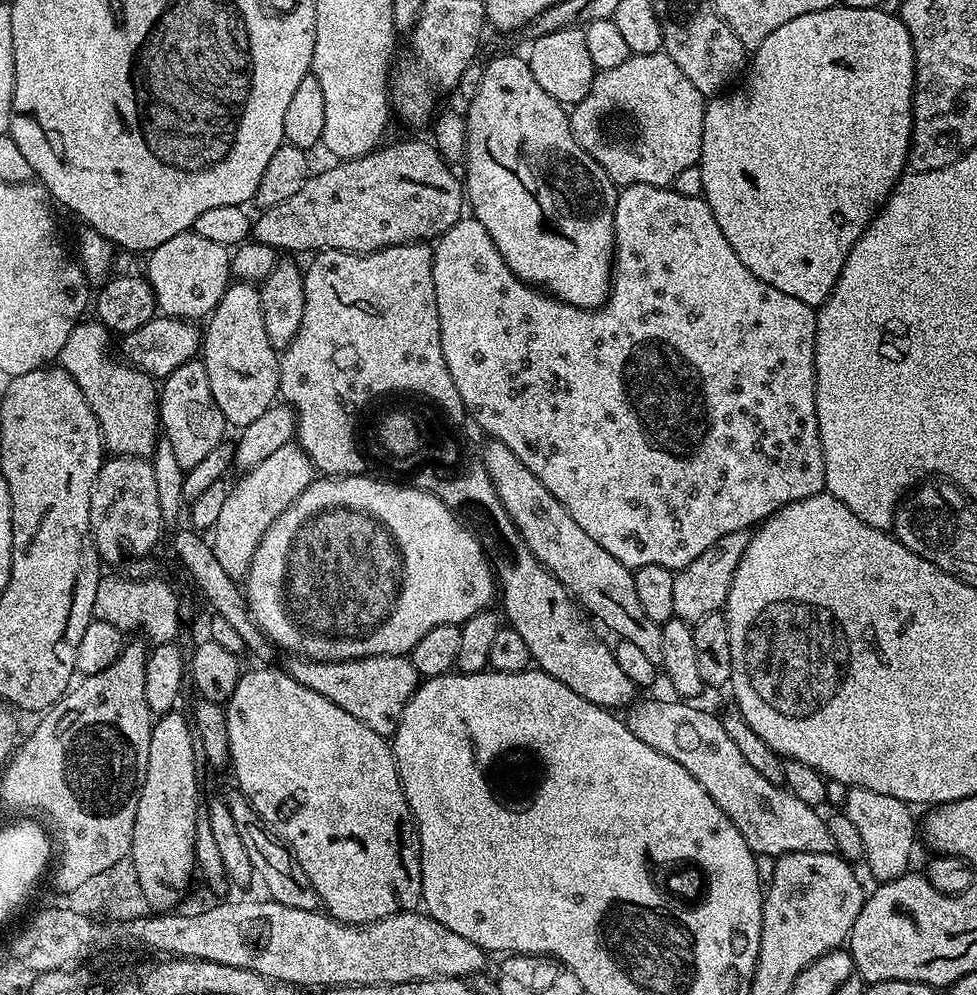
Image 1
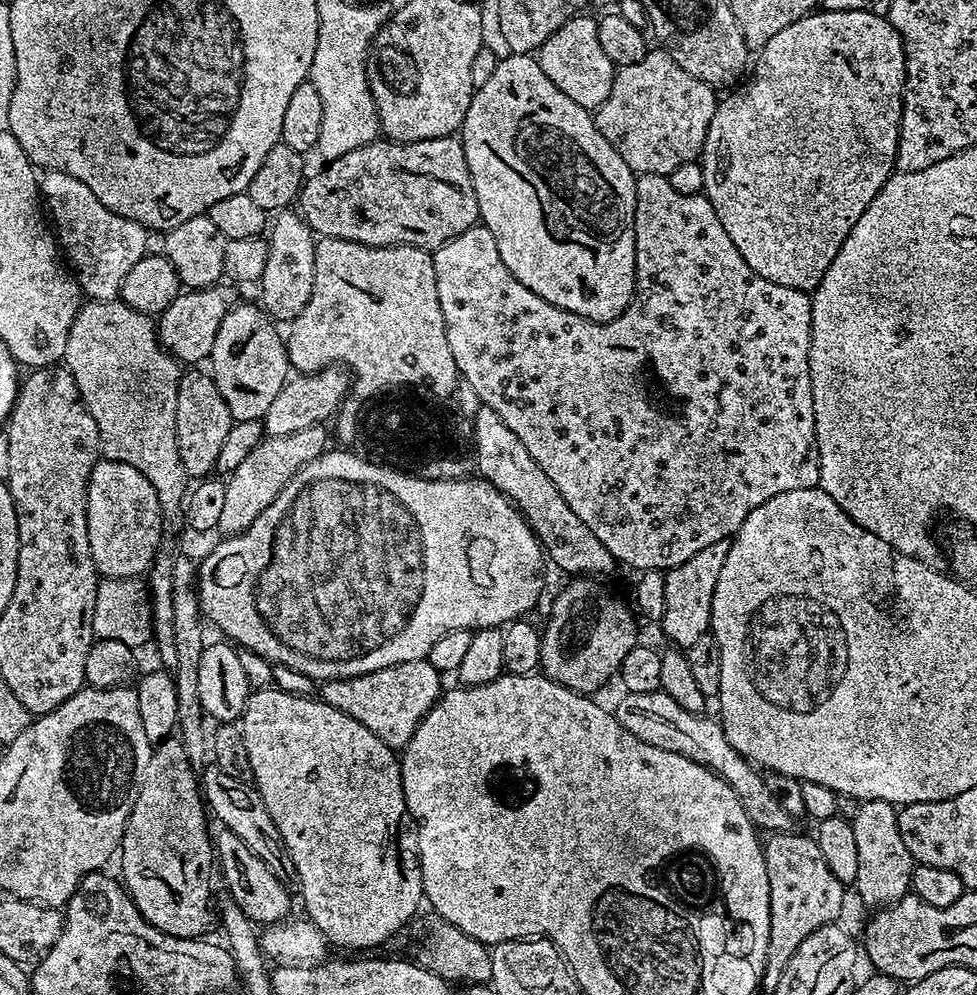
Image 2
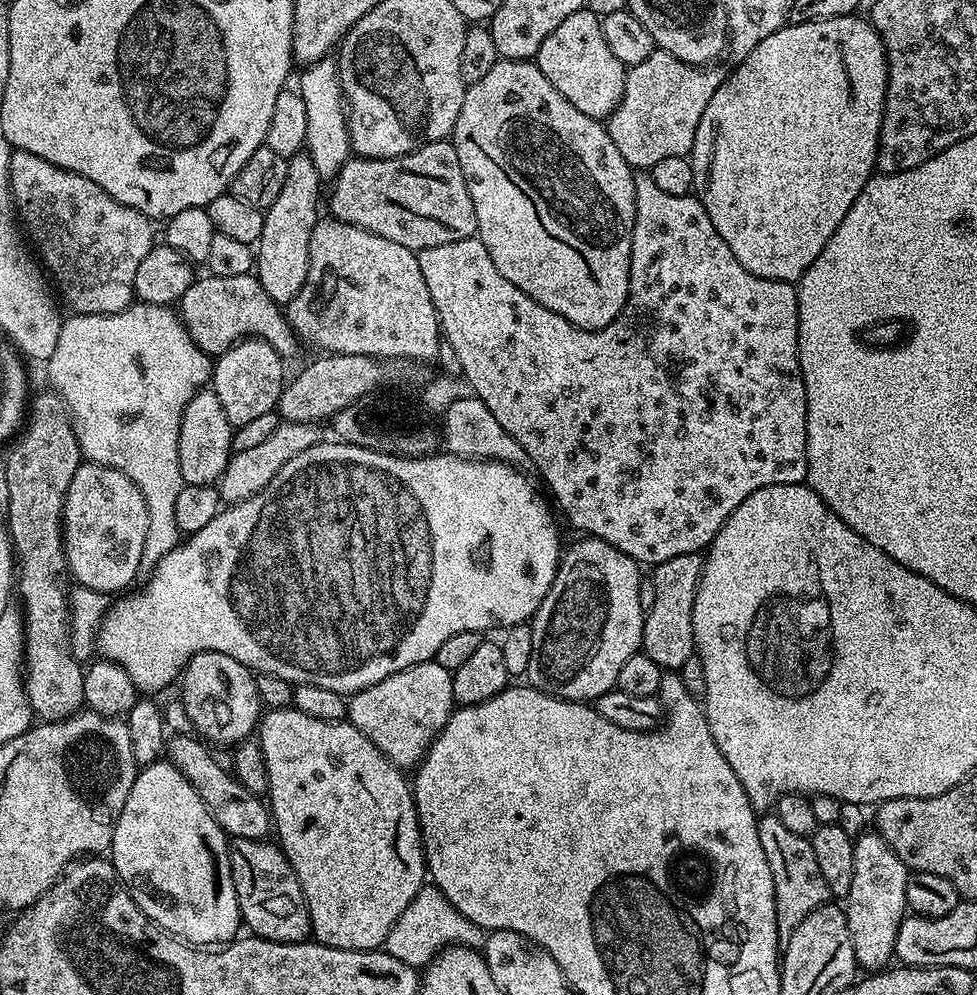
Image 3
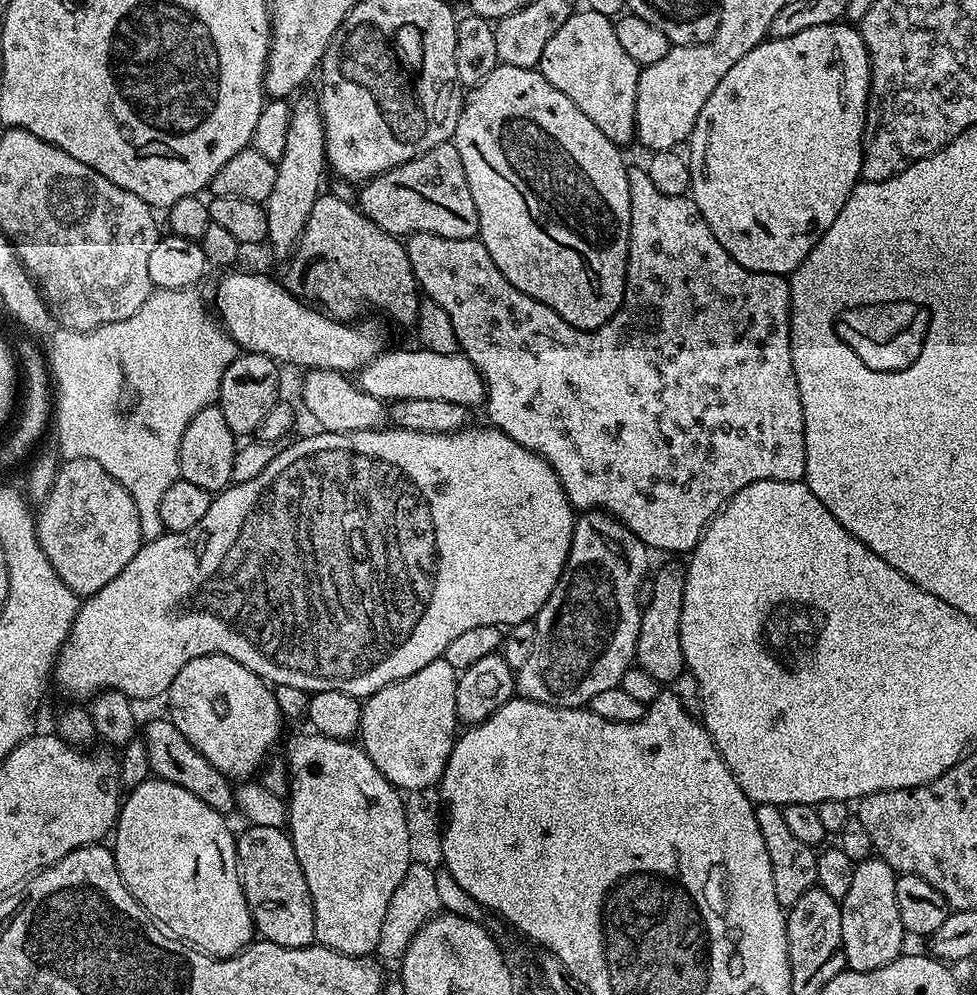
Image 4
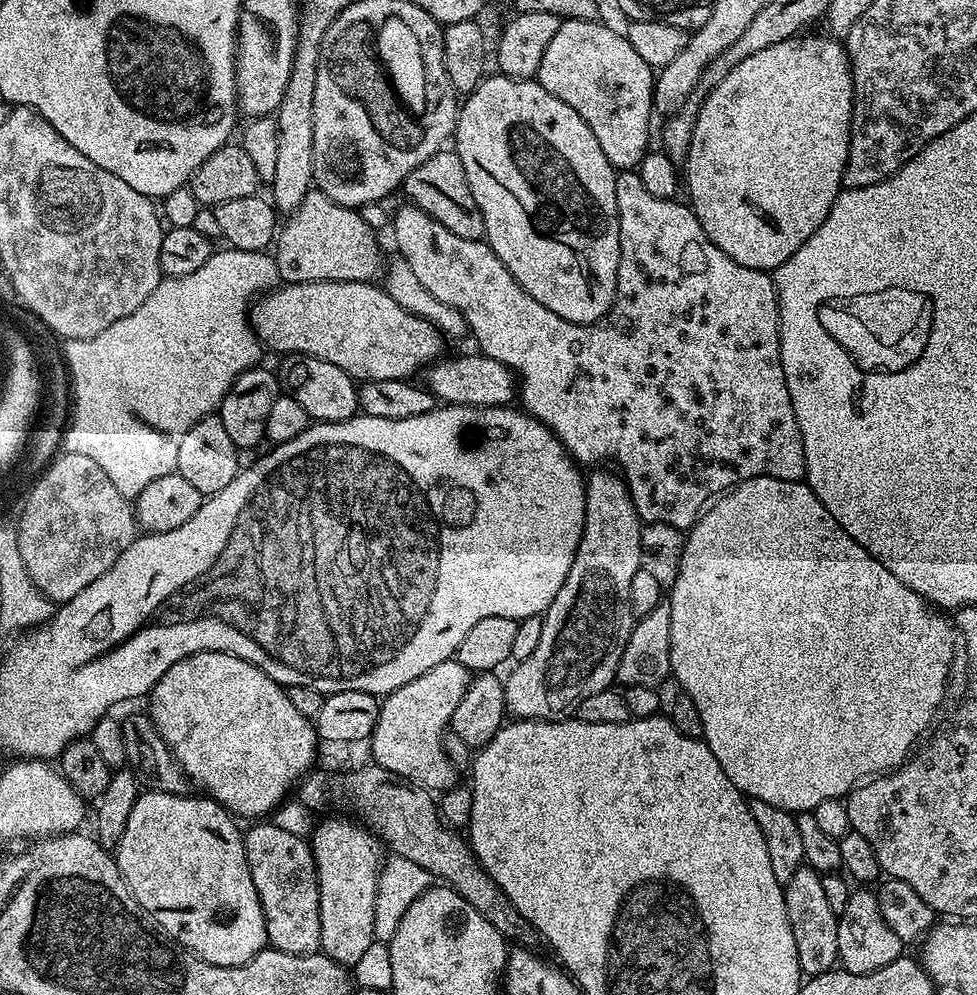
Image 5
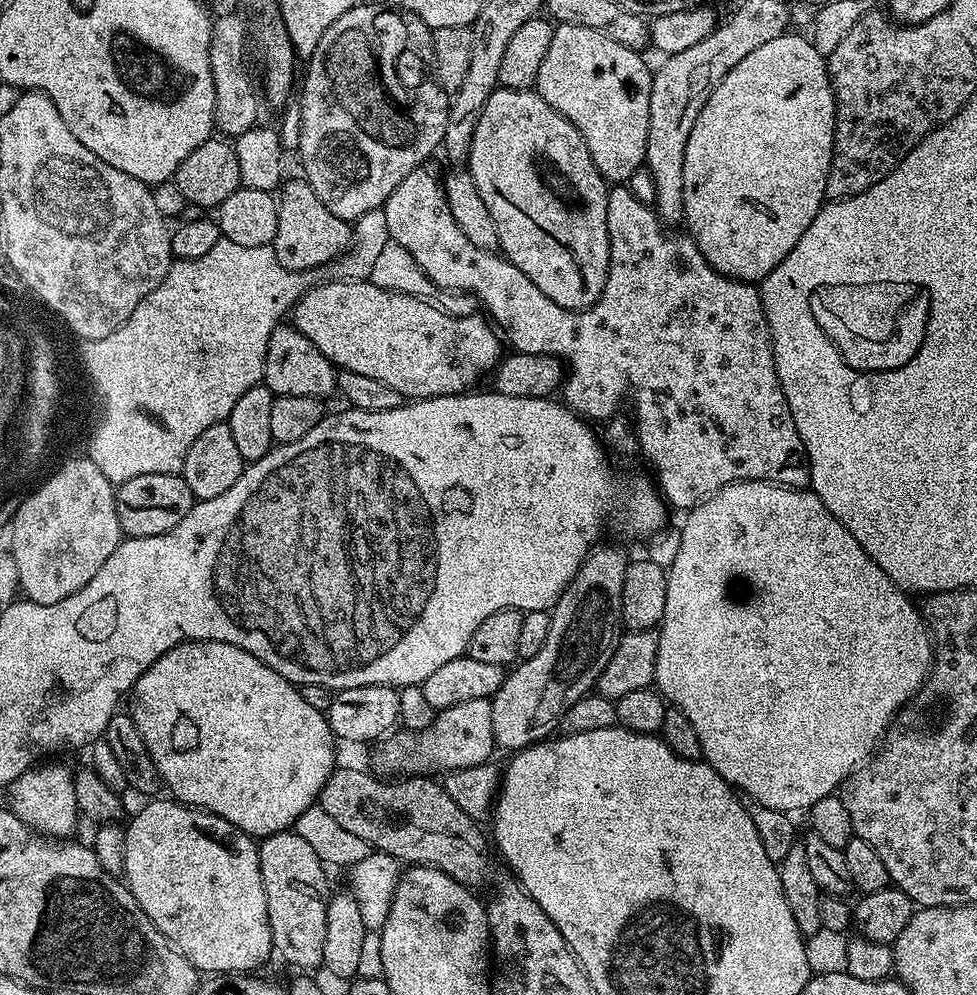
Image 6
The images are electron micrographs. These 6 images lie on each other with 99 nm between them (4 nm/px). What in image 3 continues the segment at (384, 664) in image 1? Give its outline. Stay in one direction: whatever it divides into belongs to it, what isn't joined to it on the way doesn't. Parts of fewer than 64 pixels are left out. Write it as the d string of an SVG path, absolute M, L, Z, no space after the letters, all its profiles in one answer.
M433 658L406 666L406 670L398 670L374 686L351 693L346 720L362 730L395 768L412 770L424 759L428 745L444 729L453 711L452 673Z

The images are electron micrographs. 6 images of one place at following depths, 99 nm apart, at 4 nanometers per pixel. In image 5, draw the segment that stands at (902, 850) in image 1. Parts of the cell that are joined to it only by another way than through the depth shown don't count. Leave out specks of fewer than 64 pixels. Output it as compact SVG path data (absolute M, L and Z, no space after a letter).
M853 891L846 902L846 910L838 913L838 964L850 974L874 974L874 970L882 970L882 966L890 966L890 962L905 955L906 945L886 926L875 891L860 891L864 892Z

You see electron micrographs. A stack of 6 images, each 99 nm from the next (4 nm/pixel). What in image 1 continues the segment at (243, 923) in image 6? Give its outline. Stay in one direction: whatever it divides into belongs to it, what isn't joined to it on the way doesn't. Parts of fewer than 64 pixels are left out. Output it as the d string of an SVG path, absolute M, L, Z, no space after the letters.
M171 710L161 715L152 725L150 734L150 758L144 785L138 798L138 810L134 818L131 858L138 872L142 892L152 910L172 910L184 896L188 883L194 878L195 858L195 812L198 803L196 797L195 746L194 732L189 717L179 710Z

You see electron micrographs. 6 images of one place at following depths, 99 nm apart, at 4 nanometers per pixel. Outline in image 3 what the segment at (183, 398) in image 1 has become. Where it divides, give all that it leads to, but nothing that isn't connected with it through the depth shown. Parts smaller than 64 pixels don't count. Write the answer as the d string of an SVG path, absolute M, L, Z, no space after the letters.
M211 387L201 388L194 398L190 398L190 402L186 402L178 434L178 466L185 484L206 486L215 485L219 481L233 455L233 431L234 425L226 418L226 410L222 410L222 402L218 402L218 394Z

